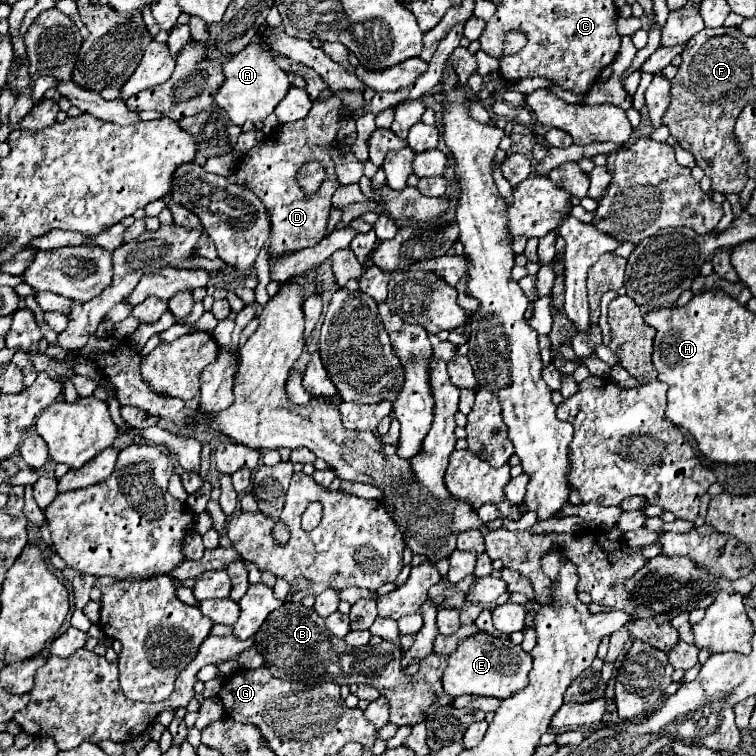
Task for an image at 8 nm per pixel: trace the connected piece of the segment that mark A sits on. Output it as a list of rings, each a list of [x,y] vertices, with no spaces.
[[[252,41],[248,47],[244,47],[244,51],[240,51],[232,59],[228,59],[228,63],[222,65],[224,83],[216,95],[216,103],[226,109],[232,123],[244,125],[246,121],[264,121],[274,111],[274,107],[286,97],[290,89],[290,79],[288,73],[274,63],[274,57],[276,55],[264,49],[258,41]]]

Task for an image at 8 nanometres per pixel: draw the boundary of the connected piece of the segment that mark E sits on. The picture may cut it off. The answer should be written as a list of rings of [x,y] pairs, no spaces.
[[[476,633],[474,637],[458,643],[458,649],[448,657],[448,667],[442,675],[442,687],[446,695],[484,695],[506,699],[512,693],[520,691],[528,683],[528,673],[532,669],[532,657],[510,639],[492,633]]]

